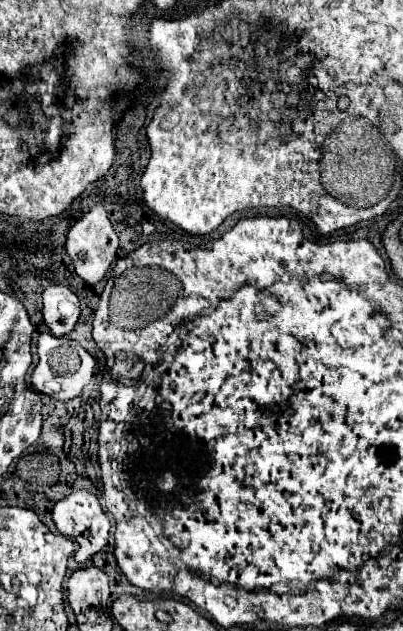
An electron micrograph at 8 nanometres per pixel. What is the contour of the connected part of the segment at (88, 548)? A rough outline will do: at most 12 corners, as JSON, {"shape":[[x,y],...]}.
{"shape":[[81,490],[53,510],[57,530],[87,562],[107,546],[109,518],[97,496]]}

